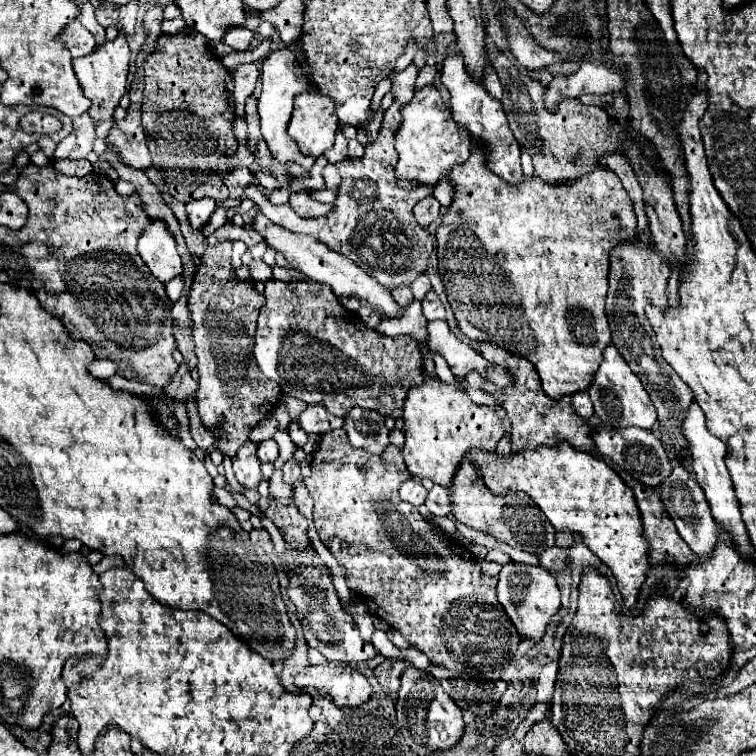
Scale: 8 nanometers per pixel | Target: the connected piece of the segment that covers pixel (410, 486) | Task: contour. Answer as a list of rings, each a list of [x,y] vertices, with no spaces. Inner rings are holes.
[[[407,479],[407,481],[399,487],[399,497],[401,497],[403,501],[411,503],[413,507],[421,507],[423,501],[425,501],[425,499],[423,499],[423,491],[427,491],[423,485]]]

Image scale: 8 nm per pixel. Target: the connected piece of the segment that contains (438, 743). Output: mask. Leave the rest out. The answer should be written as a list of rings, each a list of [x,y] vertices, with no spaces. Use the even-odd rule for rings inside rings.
[[[411,663],[401,675],[401,689],[397,695],[395,709],[403,737],[407,739],[409,747],[421,755],[433,749],[449,749],[457,745],[457,741],[463,735],[463,719],[457,703],[441,689],[437,679],[431,679],[431,675],[427,675]]]

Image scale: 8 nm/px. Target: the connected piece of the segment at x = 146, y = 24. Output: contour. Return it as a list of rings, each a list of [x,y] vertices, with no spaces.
[[[153,5],[145,17],[143,17],[143,29],[147,33],[145,45],[153,45],[153,41],[161,35],[161,23],[163,23],[163,7]]]

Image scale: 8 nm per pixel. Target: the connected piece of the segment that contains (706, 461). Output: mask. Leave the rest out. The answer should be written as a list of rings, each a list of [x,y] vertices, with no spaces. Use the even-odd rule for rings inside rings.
[[[691,401],[691,407],[687,407],[687,415],[683,417],[683,435],[687,435],[687,441],[689,441],[689,453],[691,453],[691,461],[693,461],[693,473],[695,473],[695,479],[697,483],[701,485],[701,489],[705,491],[705,497],[711,505],[711,513],[715,517],[715,521],[727,529],[735,541],[735,545],[739,547],[739,551],[747,557],[753,557],[755,551],[749,543],[749,535],[747,535],[747,529],[745,529],[745,523],[741,521],[741,511],[739,511],[739,501],[735,497],[735,489],[733,489],[733,483],[731,483],[731,477],[729,477],[729,471],[725,467],[725,447],[721,443],[721,439],[717,439],[715,435],[711,435],[707,431],[707,423],[705,423],[705,415],[701,411],[699,405],[695,405]]]

